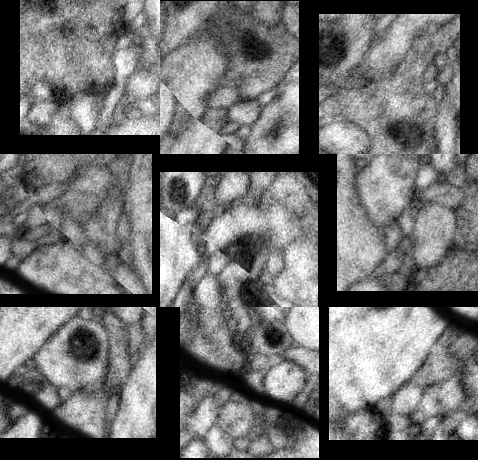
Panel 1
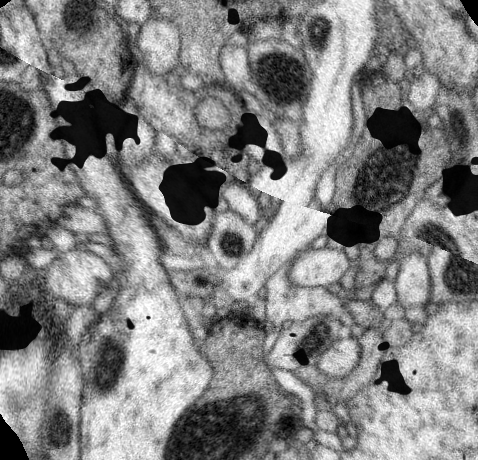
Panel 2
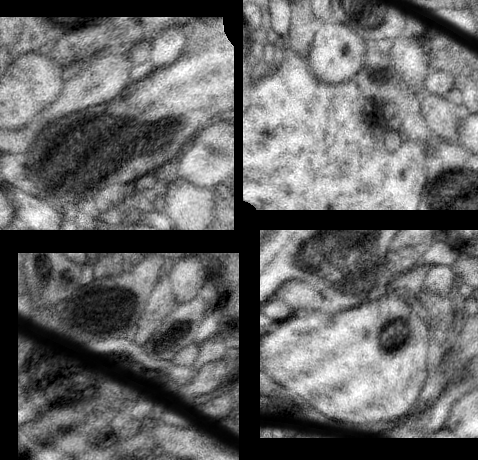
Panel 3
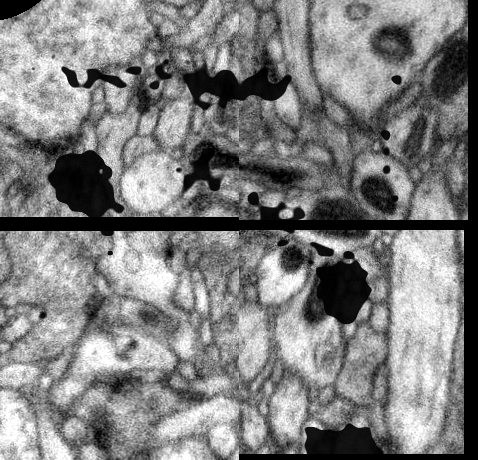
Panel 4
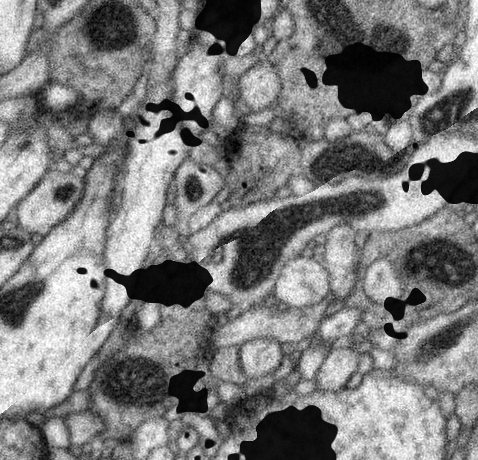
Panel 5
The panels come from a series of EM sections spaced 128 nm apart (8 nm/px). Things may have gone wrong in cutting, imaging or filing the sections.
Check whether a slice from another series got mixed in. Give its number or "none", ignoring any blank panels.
none

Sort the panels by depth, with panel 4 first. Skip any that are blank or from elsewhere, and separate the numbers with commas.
4, 1, 5, 2, 3

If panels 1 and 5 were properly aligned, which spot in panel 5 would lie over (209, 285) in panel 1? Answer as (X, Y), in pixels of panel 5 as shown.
(184, 241)

